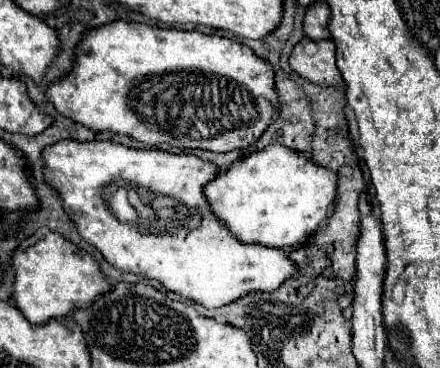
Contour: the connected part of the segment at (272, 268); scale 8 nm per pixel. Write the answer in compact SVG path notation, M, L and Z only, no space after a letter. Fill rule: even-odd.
M64 139L64 141L58 141L56 145L48 147L44 151L44 161L48 167L46 179L56 189L56 193L60 193L60 197L64 199L66 213L70 217L76 217L78 233L88 243L92 243L110 265L114 265L116 269L122 269L122 271L142 275L146 279L156 279L156 281L164 283L164 287L168 291L178 293L184 299L190 299L194 303L200 303L206 309L224 307L224 305L238 301L240 297L254 293L254 291L272 293L284 281L298 277L298 273L300 273L296 263L284 251L272 249L266 245L244 243L236 235L232 235L232 231L224 223L220 223L220 219L216 219L216 215L212 213L212 209L208 205L208 199L204 197L204 185L210 183L218 175L218 167L210 165L210 161L204 161L196 155L166 153L162 149L130 149L130 147L118 145L114 141L82 143L82 141L74 141L74 139ZM120 179L124 183L134 183L146 191L154 191L154 193L158 191L160 195L176 197L178 201L184 201L188 205L188 209L192 209L192 211L196 209L196 213L190 213L190 223L182 231L176 231L174 235L140 233L134 225L120 223L110 211L106 211L106 201L102 197L102 189L106 185L120 181Z

